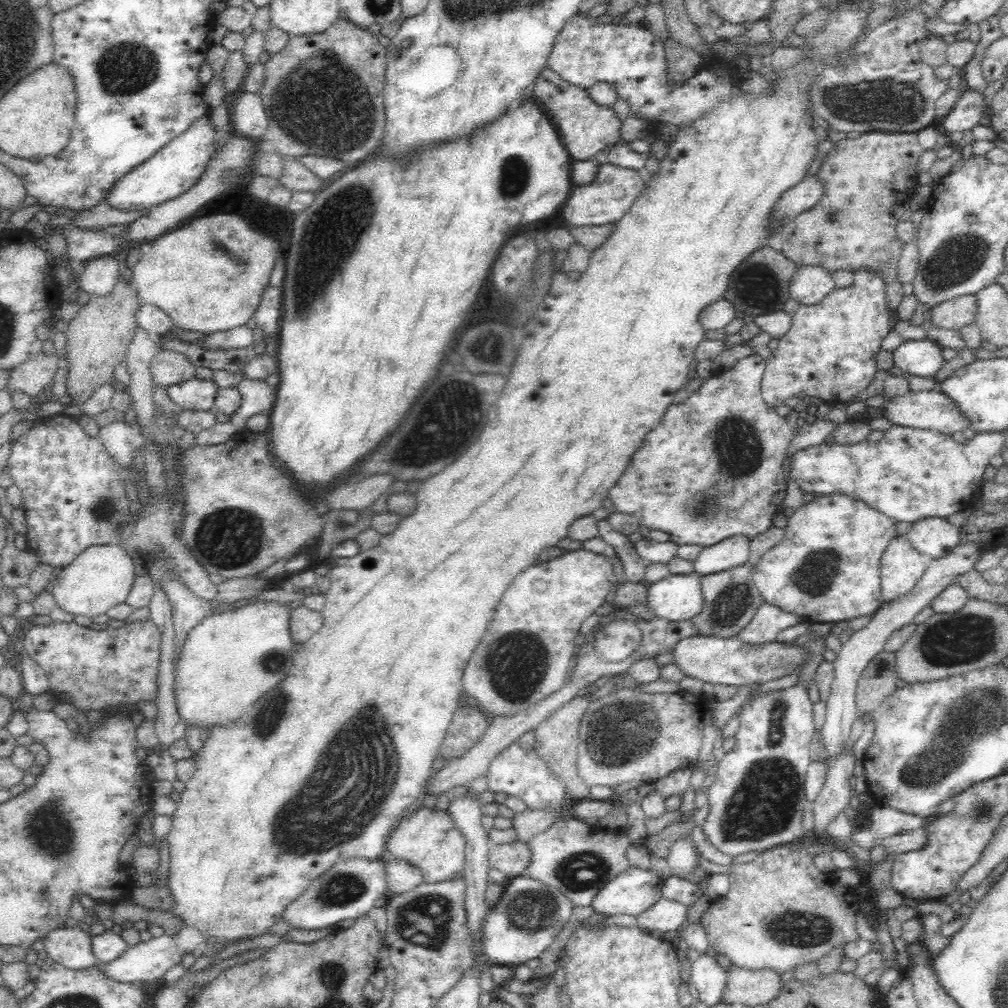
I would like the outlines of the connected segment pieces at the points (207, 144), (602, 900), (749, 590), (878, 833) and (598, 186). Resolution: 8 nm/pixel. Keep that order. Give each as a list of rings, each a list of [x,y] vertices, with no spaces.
[[[210,115],[198,118],[196,122],[192,122],[192,126],[188,126],[188,130],[168,142],[167,146],[154,153],[147,162],[120,178],[111,188],[112,192],[108,194],[106,202],[114,209],[130,211],[149,209],[184,195],[204,174],[212,153],[216,150],[216,132],[210,122]]]
[[[628,867],[602,886],[590,904],[594,912],[606,916],[638,914],[661,900],[663,876],[655,871]]]
[[[748,564],[702,575],[700,589],[704,597],[704,606],[702,606],[702,611],[691,619],[699,633],[698,636],[738,637],[738,634],[752,622],[758,612],[758,607],[764,602],[760,591],[752,581]]]
[[[876,805],[871,810],[869,825],[855,828],[851,834],[851,840],[869,851],[874,846],[878,846],[878,842],[882,842],[884,838],[888,838],[892,834],[926,828],[930,824],[930,819],[900,812],[890,806]]]
[[[601,161],[596,179],[590,184],[573,185],[571,194],[558,215],[570,226],[602,226],[614,223],[628,214],[636,198],[644,191],[644,184],[645,181],[636,170],[619,168]]]

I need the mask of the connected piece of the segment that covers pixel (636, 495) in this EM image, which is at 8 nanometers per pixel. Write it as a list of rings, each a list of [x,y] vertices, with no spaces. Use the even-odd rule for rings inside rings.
[[[760,355],[746,356],[729,370],[719,370],[705,379],[684,402],[668,406],[664,418],[646,433],[644,444],[609,490],[614,510],[634,515],[642,526],[667,532],[669,540],[677,545],[707,547],[736,535],[752,540],[772,527],[772,518],[784,510],[787,481],[783,464],[789,460],[786,451],[796,429],[778,416],[775,407],[764,402],[761,380],[766,365],[767,360]]]

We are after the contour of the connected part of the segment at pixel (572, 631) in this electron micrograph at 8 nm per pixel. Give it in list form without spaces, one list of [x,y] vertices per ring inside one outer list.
[[[584,548],[567,551],[554,558],[544,557],[540,562],[544,564],[530,566],[520,572],[504,592],[486,634],[464,669],[464,693],[477,700],[479,708],[490,716],[490,720],[524,712],[534,702],[548,698],[567,684],[577,650],[576,637],[580,634],[581,626],[590,615],[596,613],[598,606],[606,602],[608,592],[617,584],[610,559]]]

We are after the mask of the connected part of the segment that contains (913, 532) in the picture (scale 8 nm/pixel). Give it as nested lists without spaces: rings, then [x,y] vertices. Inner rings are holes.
[[[940,517],[923,518],[911,523],[905,537],[920,554],[937,559],[959,545],[959,528]]]

